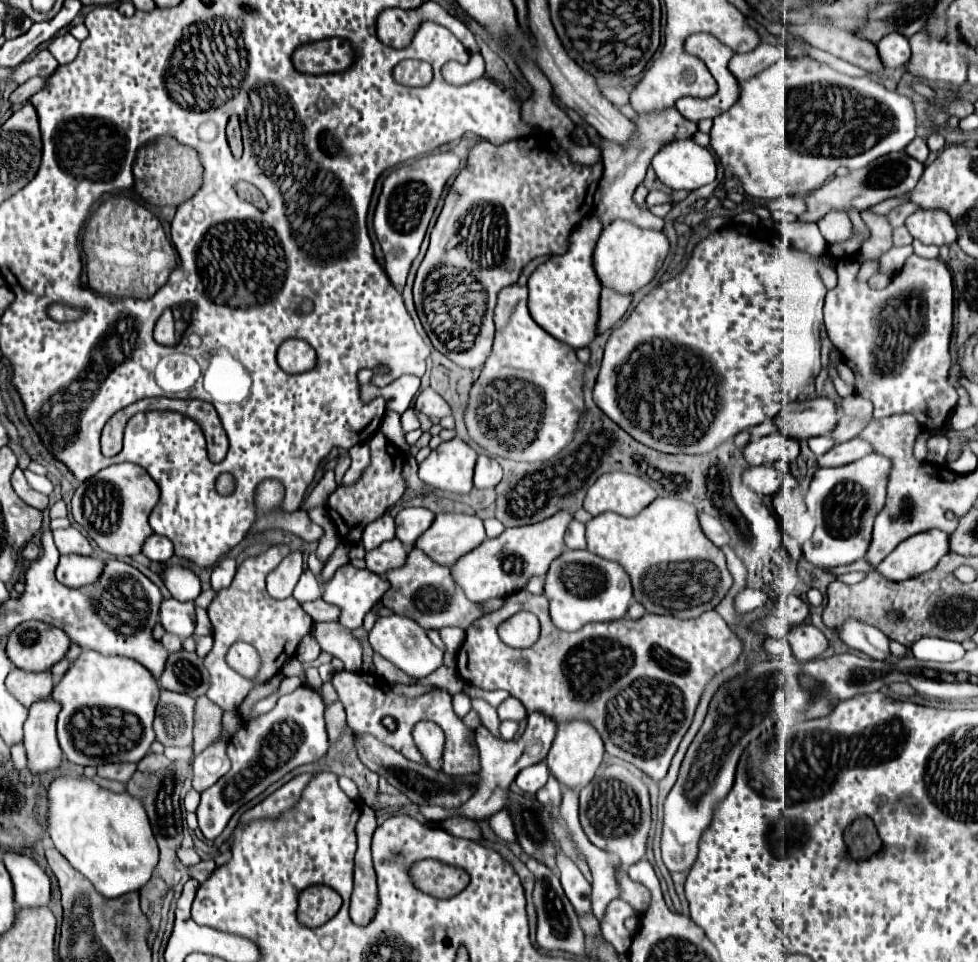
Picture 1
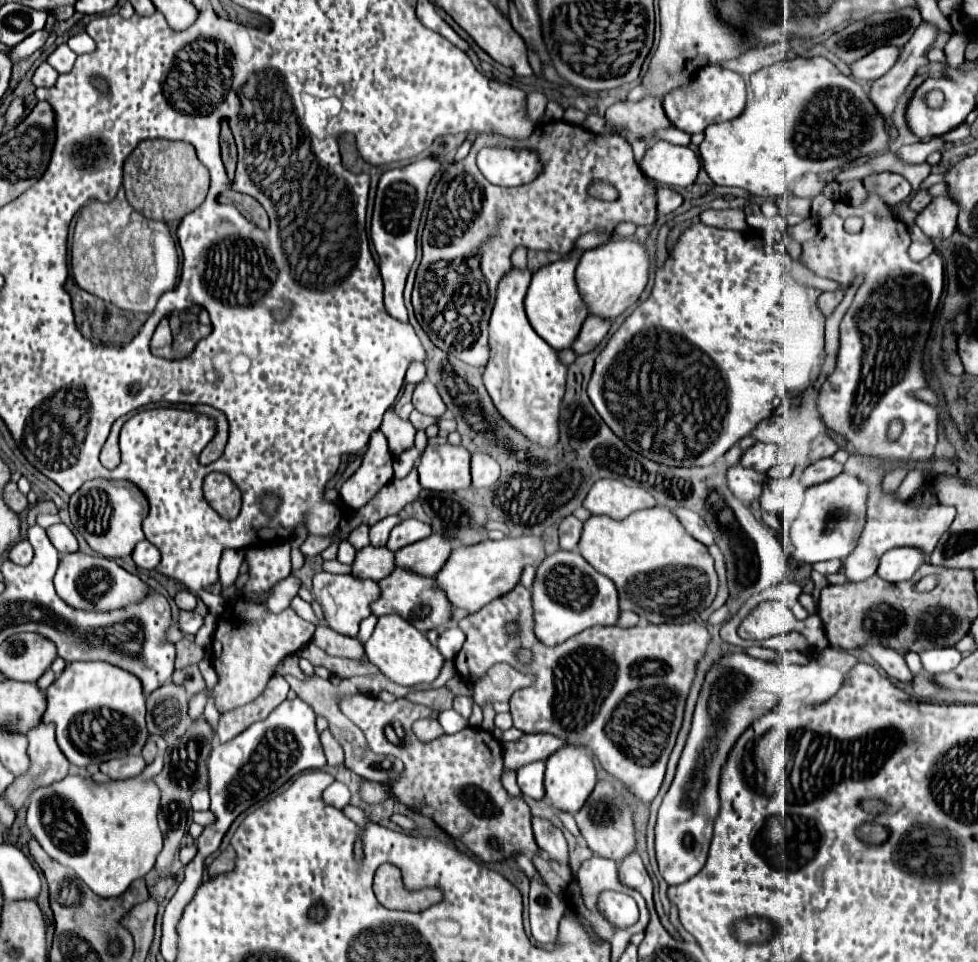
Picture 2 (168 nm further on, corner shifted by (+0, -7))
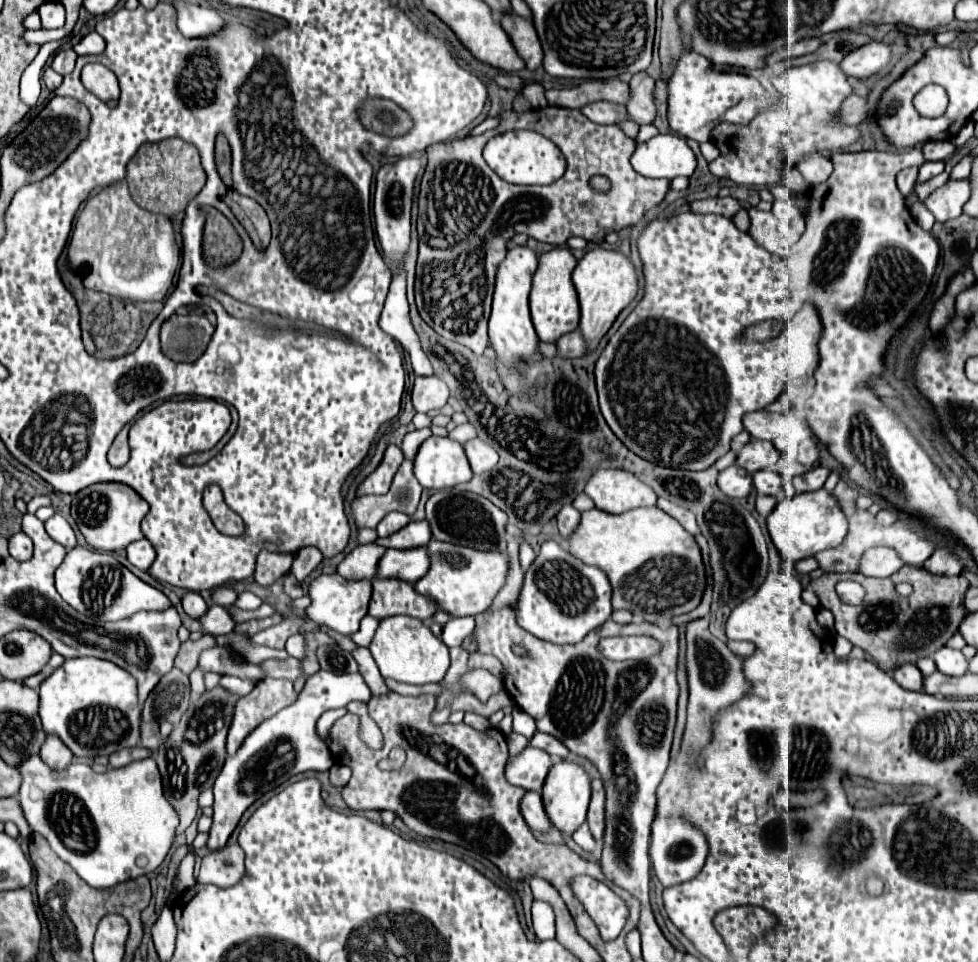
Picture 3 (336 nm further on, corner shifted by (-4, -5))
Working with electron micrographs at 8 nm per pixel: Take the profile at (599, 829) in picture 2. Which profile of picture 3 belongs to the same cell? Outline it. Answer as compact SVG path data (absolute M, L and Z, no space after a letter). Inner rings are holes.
M595 778L591 788L593 788L593 794L591 794L591 804L589 804L587 824L591 828L595 842L603 844L603 830L605 830L605 790L603 790L603 782L599 778Z

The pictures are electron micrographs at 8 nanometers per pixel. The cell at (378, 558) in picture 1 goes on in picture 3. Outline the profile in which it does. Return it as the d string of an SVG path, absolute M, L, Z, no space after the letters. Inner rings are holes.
M371 542L365 546L353 548L337 566L337 572L347 580L373 580L377 576L377 566L381 556L385 554L385 548Z

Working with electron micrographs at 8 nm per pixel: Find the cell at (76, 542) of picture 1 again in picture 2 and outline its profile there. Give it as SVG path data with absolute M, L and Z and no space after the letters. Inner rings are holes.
M61 522L49 526L47 528L47 536L49 536L51 544L59 550L59 554L69 554L69 552L77 552L79 550L75 534Z

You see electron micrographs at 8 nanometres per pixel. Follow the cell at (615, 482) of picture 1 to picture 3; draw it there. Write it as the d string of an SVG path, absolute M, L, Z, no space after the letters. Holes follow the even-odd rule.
M597 470L587 482L585 494L595 502L595 508L609 514L657 504L657 494L623 470Z

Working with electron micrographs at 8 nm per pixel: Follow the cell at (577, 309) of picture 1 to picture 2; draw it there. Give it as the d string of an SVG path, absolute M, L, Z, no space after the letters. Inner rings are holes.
M573 258L557 260L549 266L539 268L533 274L531 286L525 296L525 310L527 310L527 318L533 326L533 330L555 350L569 348L571 340L575 340L583 320L587 318L587 308L579 296L575 280L573 280L575 268L577 268L577 260L573 260Z

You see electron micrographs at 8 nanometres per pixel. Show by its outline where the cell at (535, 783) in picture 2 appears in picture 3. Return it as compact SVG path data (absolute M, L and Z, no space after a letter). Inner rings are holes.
M527 746L517 758L507 764L505 778L509 780L509 784L521 786L523 790L541 792L551 764L553 760L547 752Z

